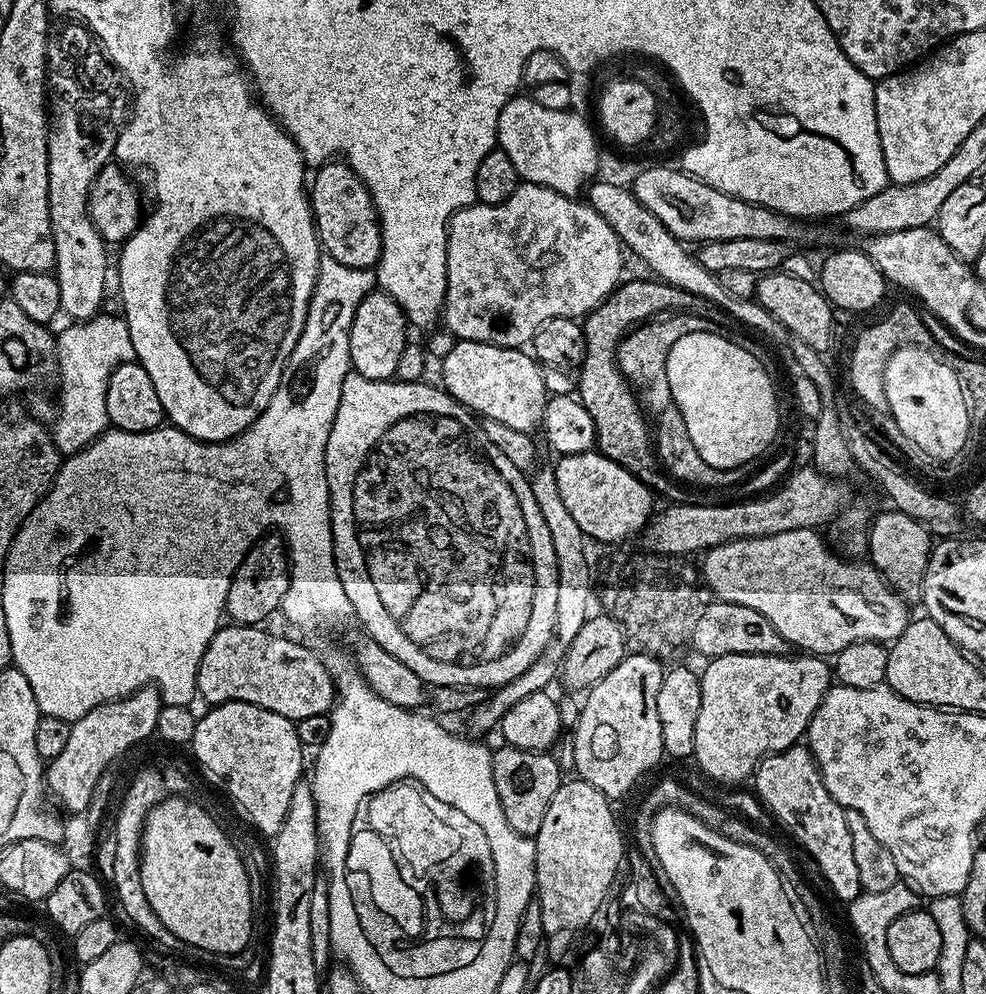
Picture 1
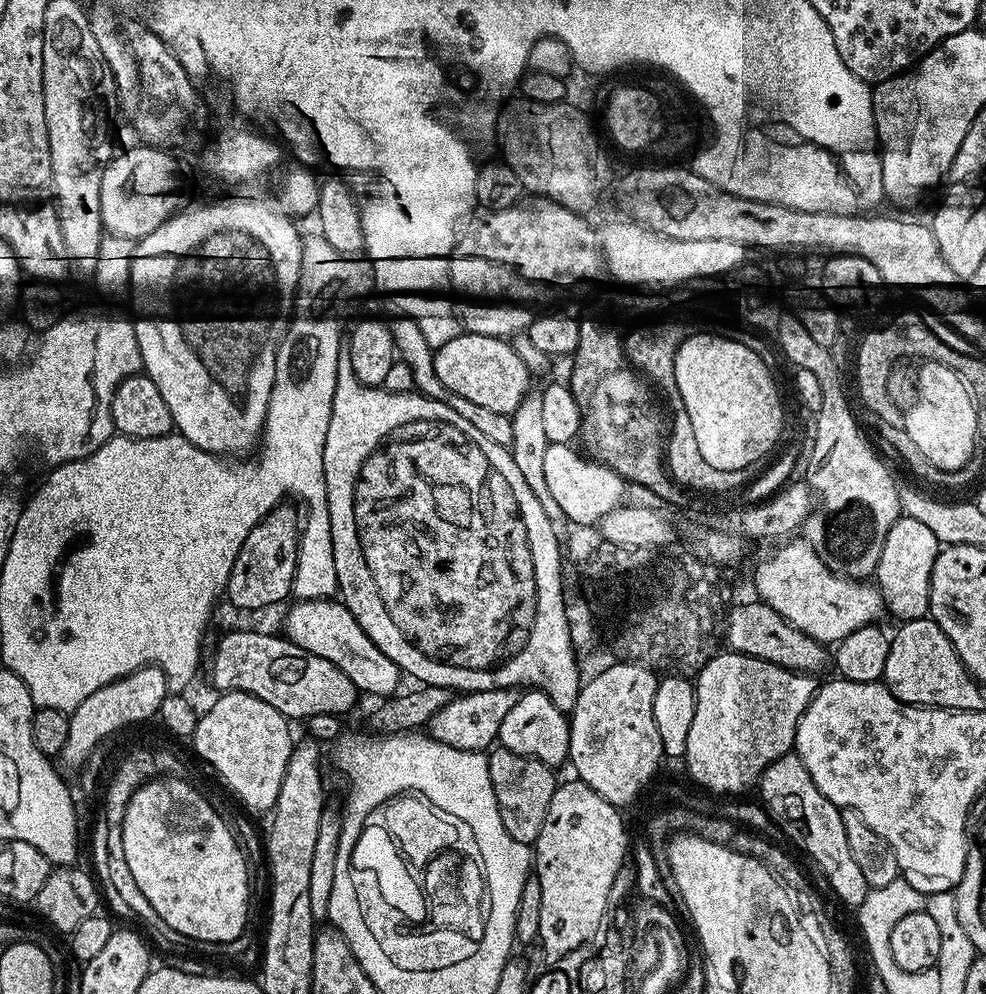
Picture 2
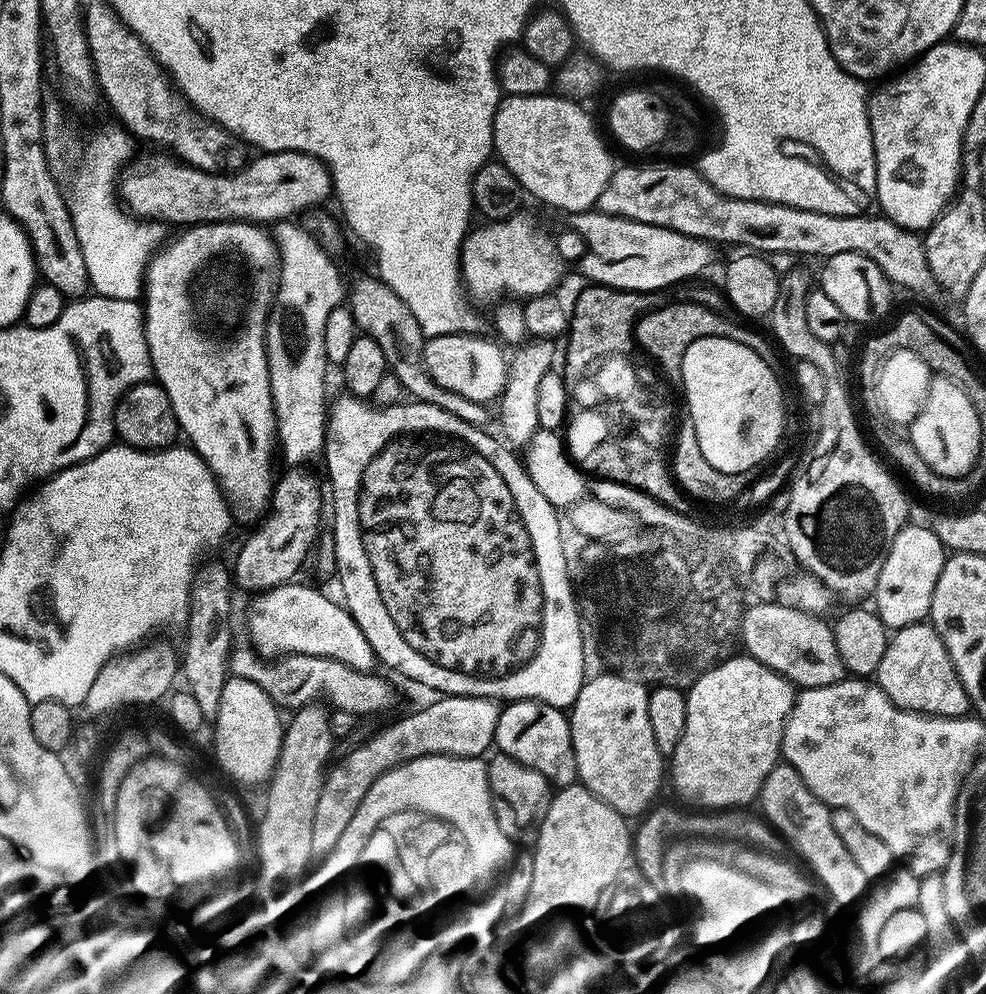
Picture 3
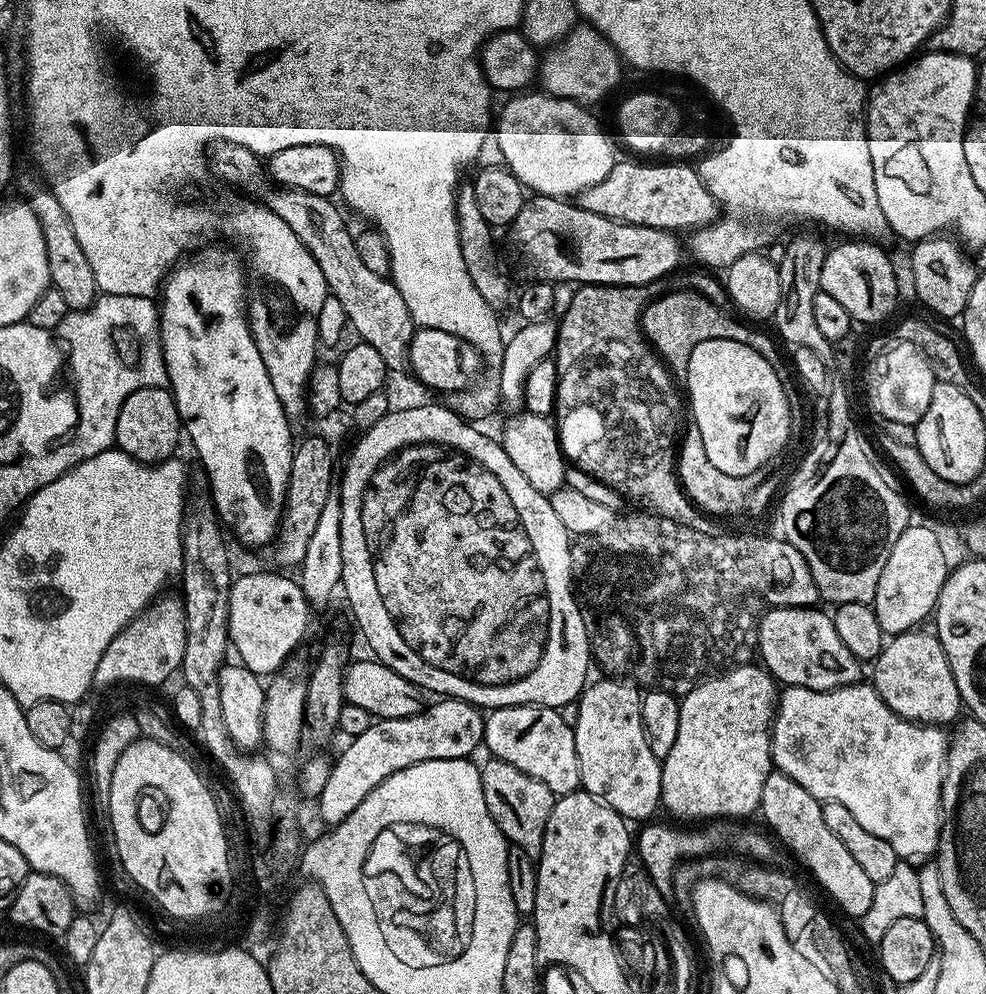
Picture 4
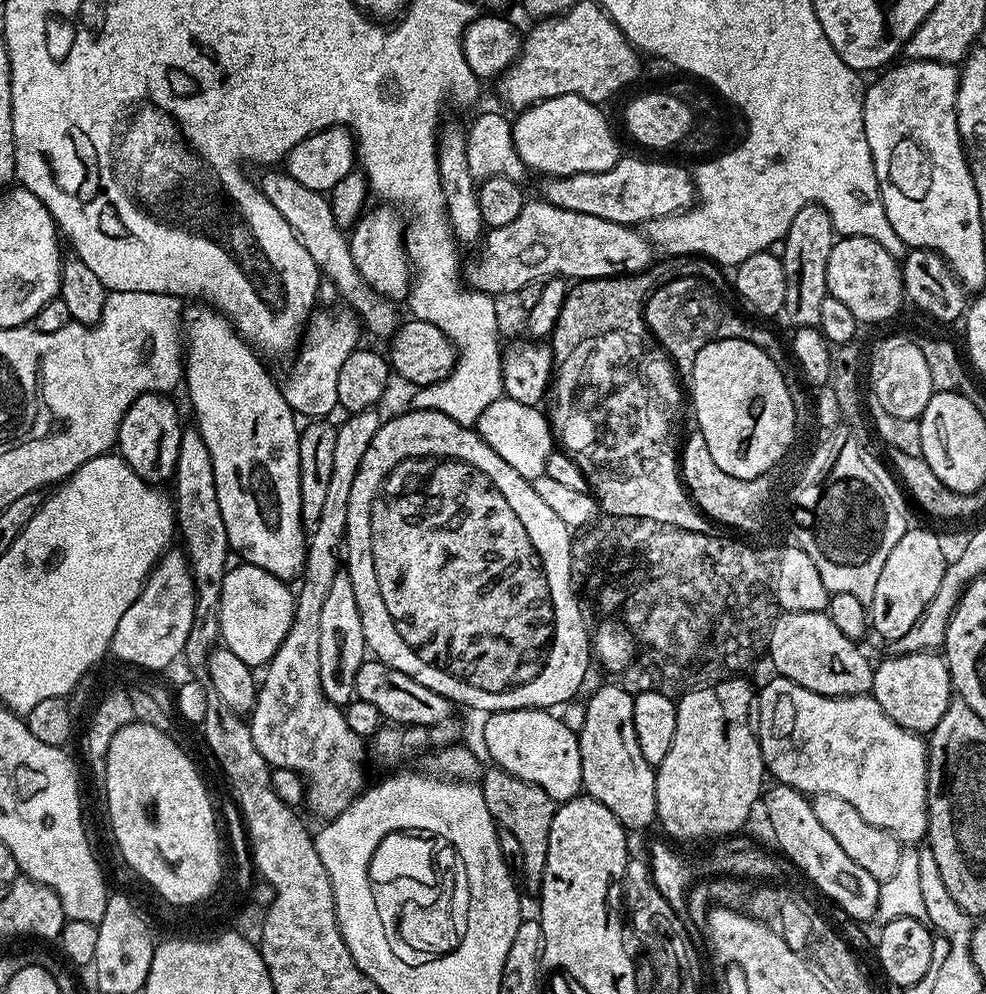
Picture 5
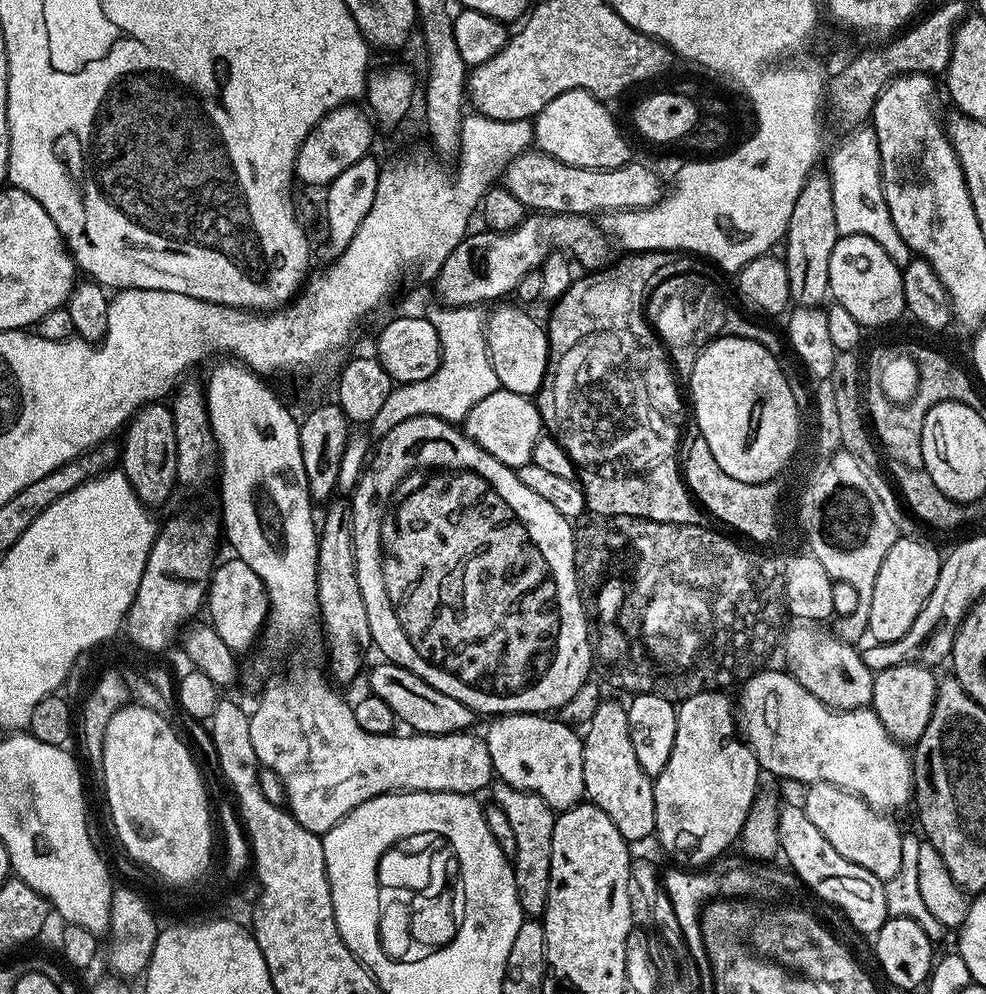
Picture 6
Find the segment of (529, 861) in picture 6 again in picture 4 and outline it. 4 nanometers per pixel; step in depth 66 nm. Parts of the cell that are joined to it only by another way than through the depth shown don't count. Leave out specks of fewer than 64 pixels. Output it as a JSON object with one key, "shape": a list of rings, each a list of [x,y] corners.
{"shape":[[[488,758],[485,764],[479,765],[482,794],[486,794],[486,810],[490,810],[490,818],[502,830],[509,844],[522,846],[526,854],[539,857],[542,842],[546,834],[546,822],[550,822],[550,810],[554,810],[558,797],[538,778],[530,778],[530,774],[518,770],[518,766],[510,766],[510,762],[502,762]]]}

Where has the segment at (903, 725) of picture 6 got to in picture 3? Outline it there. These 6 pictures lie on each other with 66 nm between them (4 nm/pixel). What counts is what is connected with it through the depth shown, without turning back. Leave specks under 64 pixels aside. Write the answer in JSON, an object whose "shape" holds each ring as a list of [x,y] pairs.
{"shape":[[[921,622],[895,629],[886,646],[886,654],[882,654],[882,662],[874,674],[874,680],[890,698],[890,702],[894,702],[906,712],[922,712],[926,716],[950,716],[953,718],[964,718],[969,715],[970,705],[966,690],[950,662],[950,654],[946,650],[942,638],[931,623]]]}

